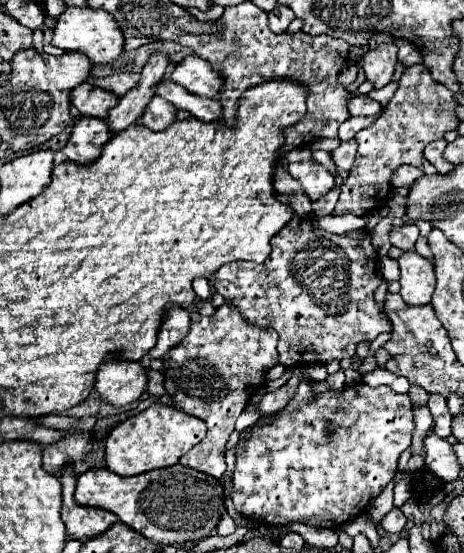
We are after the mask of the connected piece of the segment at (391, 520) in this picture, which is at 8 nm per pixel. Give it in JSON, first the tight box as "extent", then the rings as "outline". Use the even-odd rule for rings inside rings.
{"extent":[380,507,406,533],"outline":[[[394,507],[390,513],[386,513],[384,517],[382,517],[382,523],[380,523],[388,533],[400,533],[400,531],[404,531],[404,525],[406,525],[406,517],[404,517],[404,513],[398,509],[398,507]]]}

